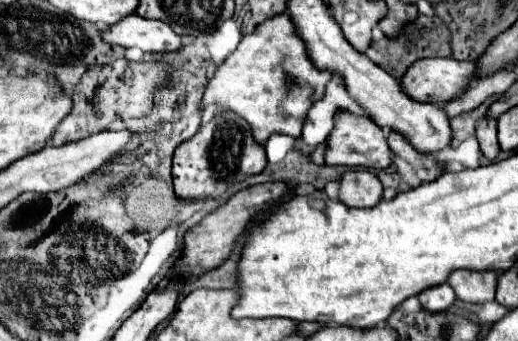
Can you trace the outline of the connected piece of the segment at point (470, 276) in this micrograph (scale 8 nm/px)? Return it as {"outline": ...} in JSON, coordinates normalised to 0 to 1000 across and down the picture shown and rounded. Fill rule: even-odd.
{"outline":[[[884,789],[876,795],[876,806],[869,806],[865,830],[869,842],[876,842],[884,877],[900,889],[938,889],[938,883],[954,883],[958,818],[961,806],[954,795]]]}

